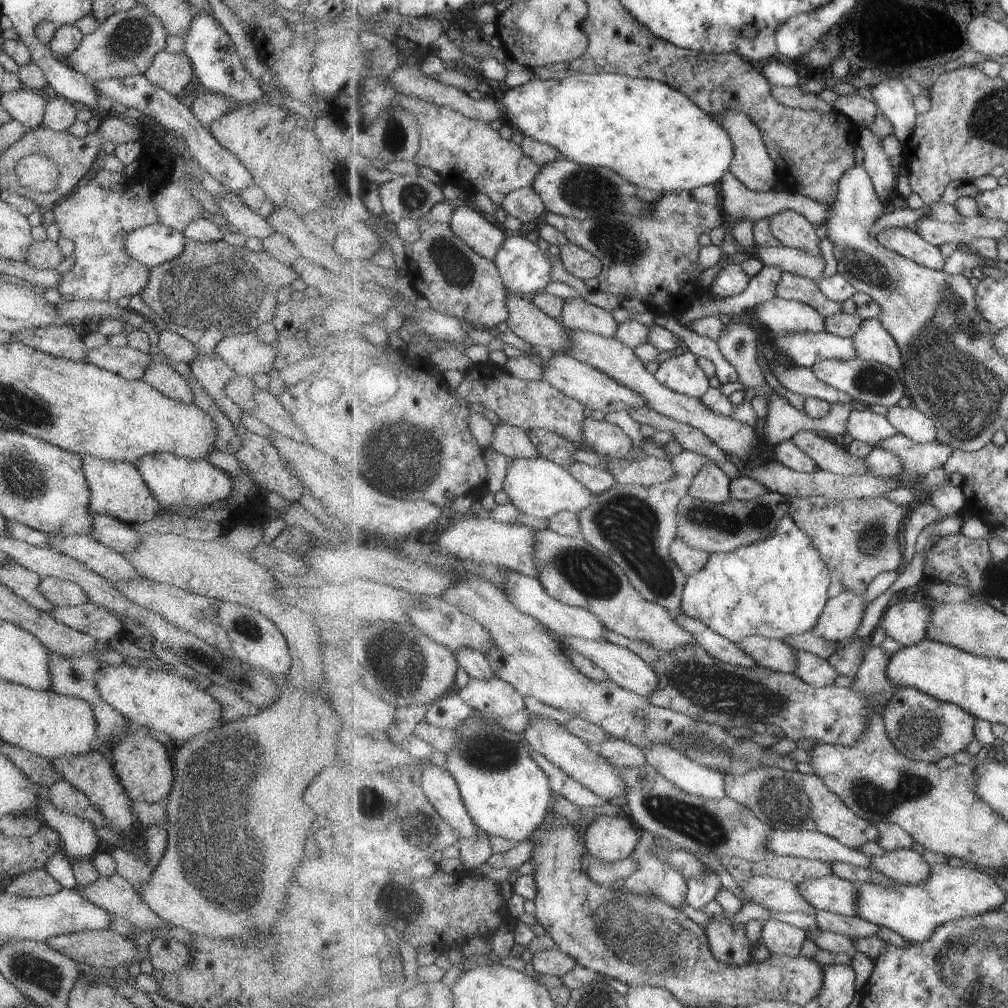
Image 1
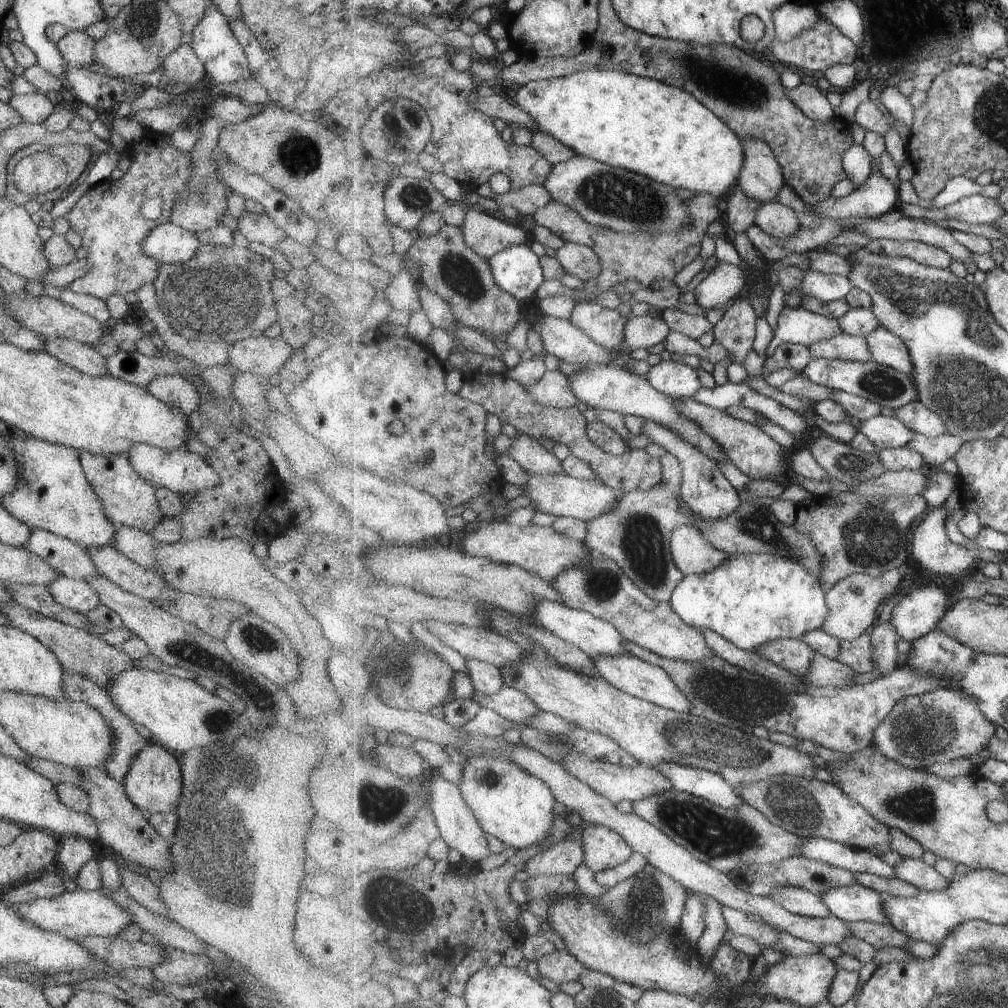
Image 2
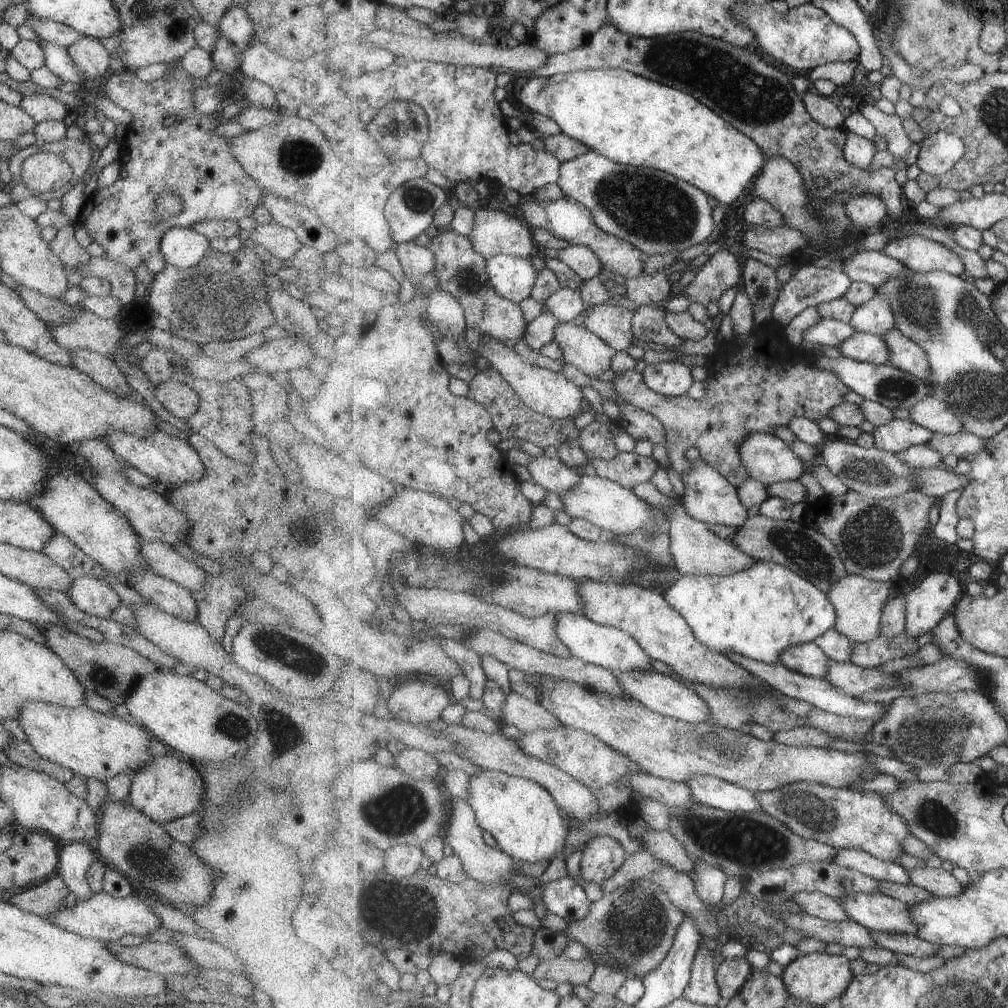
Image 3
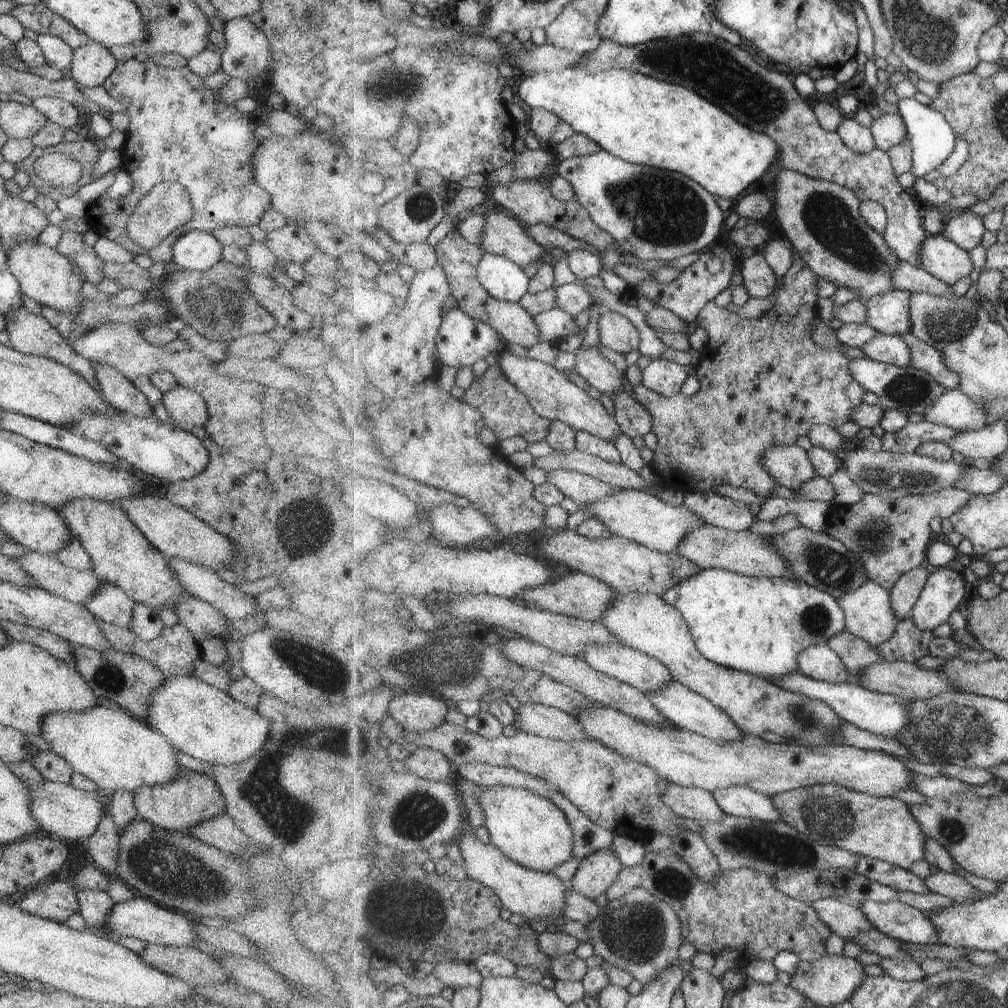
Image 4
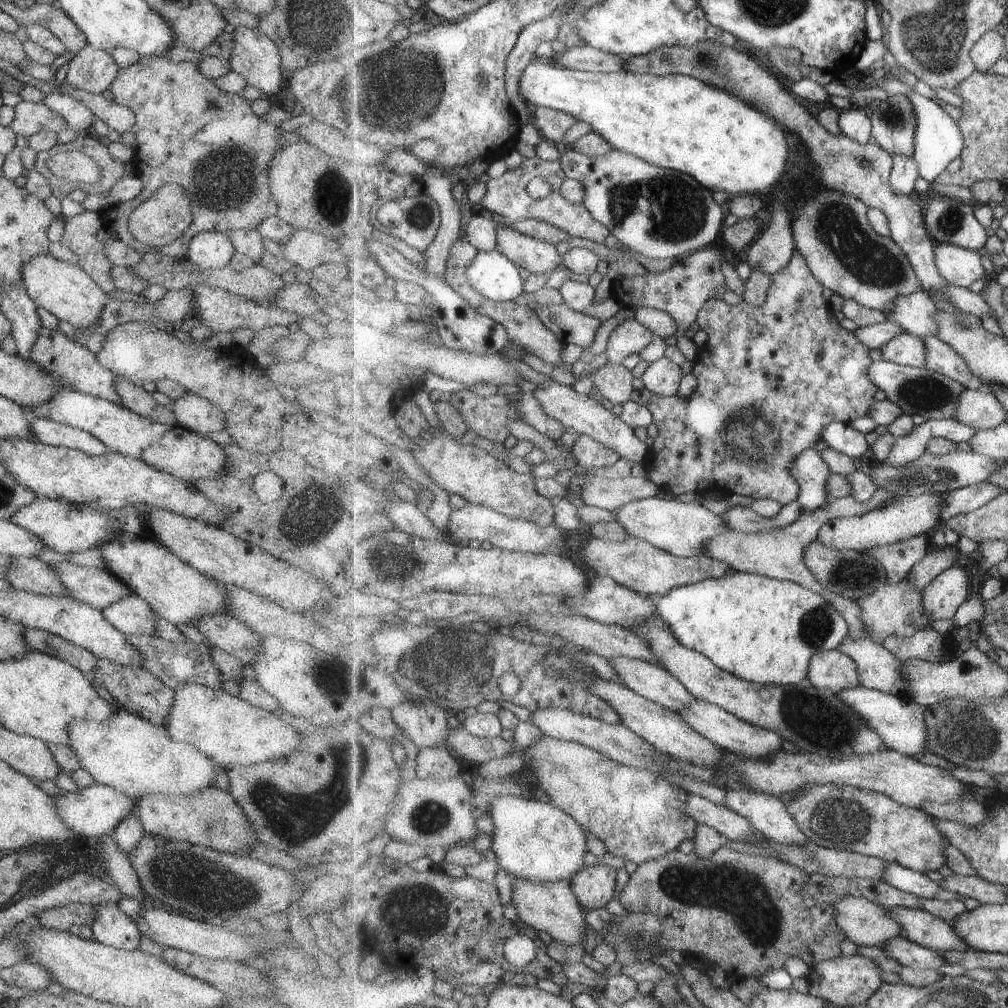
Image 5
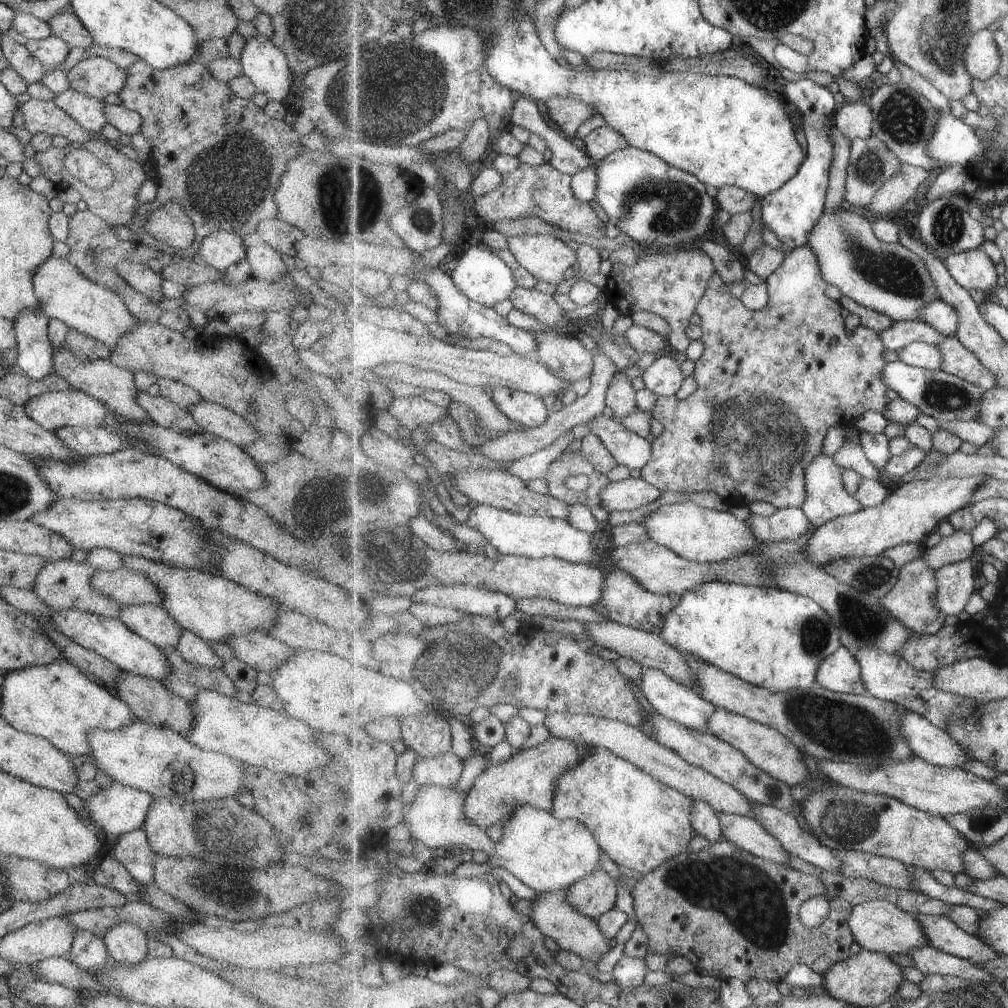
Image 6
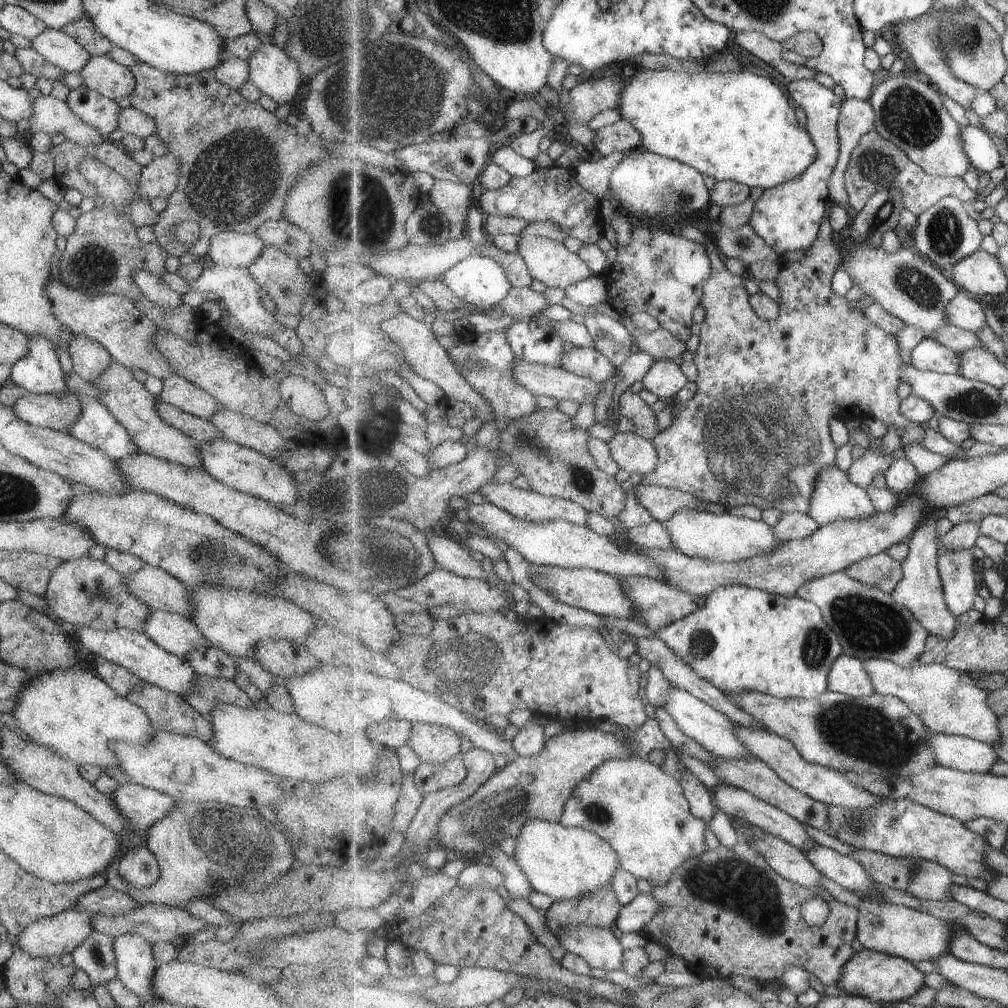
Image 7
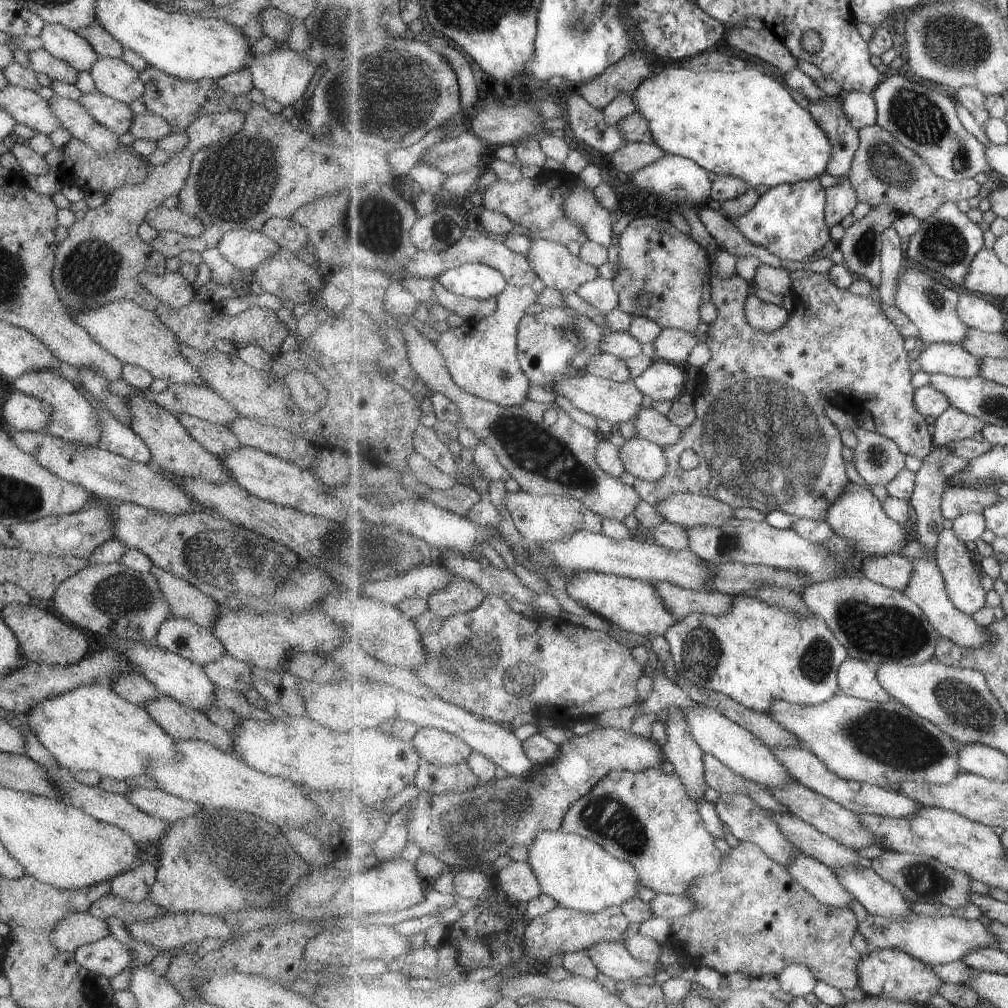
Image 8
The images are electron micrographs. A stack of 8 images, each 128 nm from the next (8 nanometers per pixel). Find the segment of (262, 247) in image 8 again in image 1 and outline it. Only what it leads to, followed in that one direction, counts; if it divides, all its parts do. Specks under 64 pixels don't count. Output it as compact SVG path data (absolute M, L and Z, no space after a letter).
M155 222L128 232L123 250L142 265L152 267L175 258L184 250L185 241L180 232Z

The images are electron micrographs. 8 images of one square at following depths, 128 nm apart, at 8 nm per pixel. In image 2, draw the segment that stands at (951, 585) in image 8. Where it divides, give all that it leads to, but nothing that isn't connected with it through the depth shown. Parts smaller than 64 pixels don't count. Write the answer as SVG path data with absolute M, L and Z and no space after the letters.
M925 586L904 596L892 610L892 625L901 639L910 643L927 636L938 626L947 610L943 587Z

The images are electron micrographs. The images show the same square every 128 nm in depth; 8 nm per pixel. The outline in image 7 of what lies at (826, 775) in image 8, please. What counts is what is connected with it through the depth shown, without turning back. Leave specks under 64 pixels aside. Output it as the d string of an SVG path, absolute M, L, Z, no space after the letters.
M739 724L735 725L734 728L740 741L748 746L748 749L755 755L755 758L764 760L772 769L775 769L775 772L787 784L819 802L826 803L827 805L843 805L847 808L856 809L872 807L885 799L854 785L843 771L827 768L822 764L808 761L792 740L783 738L774 731L770 731L767 728L764 729L763 727L755 728Z

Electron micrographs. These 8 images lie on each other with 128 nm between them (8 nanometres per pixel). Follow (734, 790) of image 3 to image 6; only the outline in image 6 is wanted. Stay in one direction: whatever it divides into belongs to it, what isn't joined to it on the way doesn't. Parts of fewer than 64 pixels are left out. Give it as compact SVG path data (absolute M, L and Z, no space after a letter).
M755 803L754 814L791 855L813 864L820 871L838 872L842 867L842 861L834 855L834 850L825 846L813 833L803 830L792 812Z

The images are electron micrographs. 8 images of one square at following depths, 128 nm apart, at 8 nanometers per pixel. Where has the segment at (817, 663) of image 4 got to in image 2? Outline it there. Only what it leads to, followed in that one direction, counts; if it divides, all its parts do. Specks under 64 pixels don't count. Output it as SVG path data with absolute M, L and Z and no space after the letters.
M779 639L764 644L758 653L781 668L805 678L816 652L801 639Z

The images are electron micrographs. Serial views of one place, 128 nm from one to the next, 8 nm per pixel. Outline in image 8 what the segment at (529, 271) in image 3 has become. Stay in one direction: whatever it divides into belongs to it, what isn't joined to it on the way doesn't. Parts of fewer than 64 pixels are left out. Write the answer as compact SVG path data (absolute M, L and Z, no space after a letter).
M466 263L445 270L438 281L453 293L480 300L499 296L508 285L508 281L501 272L481 263Z

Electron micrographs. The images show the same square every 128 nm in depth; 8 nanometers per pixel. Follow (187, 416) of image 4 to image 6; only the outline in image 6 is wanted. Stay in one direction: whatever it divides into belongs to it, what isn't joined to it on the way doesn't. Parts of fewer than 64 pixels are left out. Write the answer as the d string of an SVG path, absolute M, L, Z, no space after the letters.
M201 399L186 411L201 432L224 438L237 446L249 444L260 438L244 418L218 404Z

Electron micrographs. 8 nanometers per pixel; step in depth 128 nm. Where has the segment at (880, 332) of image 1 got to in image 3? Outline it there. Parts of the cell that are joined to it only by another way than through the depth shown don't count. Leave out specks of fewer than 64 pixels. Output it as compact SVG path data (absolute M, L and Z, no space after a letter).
M897 328L887 331L883 338L888 342L891 352L889 364L932 384L933 376L928 356L919 344Z

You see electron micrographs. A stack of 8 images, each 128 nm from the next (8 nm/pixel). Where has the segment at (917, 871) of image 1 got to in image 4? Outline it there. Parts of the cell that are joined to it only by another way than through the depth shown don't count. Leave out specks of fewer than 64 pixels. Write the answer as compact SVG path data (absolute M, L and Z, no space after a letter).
M937 871L923 880L929 891L945 895L954 901L965 898L977 900L983 898L985 895L989 895L978 892L967 880L963 880L961 876L947 871Z

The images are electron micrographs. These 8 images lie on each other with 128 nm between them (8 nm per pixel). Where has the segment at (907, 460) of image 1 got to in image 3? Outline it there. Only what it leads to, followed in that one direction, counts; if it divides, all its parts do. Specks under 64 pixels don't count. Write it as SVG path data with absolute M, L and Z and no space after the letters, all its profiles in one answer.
M961 431L954 435L935 433L934 437L926 442L926 445L939 451L943 456L954 454L961 458L966 454L978 453L983 450L986 442L987 440L983 440L980 436Z

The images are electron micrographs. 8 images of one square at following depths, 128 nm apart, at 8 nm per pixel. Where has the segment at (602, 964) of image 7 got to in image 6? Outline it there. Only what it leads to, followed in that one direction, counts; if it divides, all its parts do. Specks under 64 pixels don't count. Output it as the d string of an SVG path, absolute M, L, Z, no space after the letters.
M565 889L539 894L538 899L530 902L532 904L531 918L541 929L541 932L557 942L560 948L569 952L576 952L584 959L594 960L595 962L611 950L611 939L604 935L599 923L590 916L579 913L579 910L571 906L566 899L567 891Z

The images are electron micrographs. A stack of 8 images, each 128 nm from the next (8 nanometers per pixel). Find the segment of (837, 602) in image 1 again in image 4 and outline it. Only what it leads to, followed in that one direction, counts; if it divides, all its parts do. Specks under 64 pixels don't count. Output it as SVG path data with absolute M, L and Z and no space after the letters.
M869 579L856 591L846 592L837 599L846 614L846 630L866 640L871 646L878 647L886 643L891 635L896 634L901 620L892 609L892 591L883 588L878 582Z

